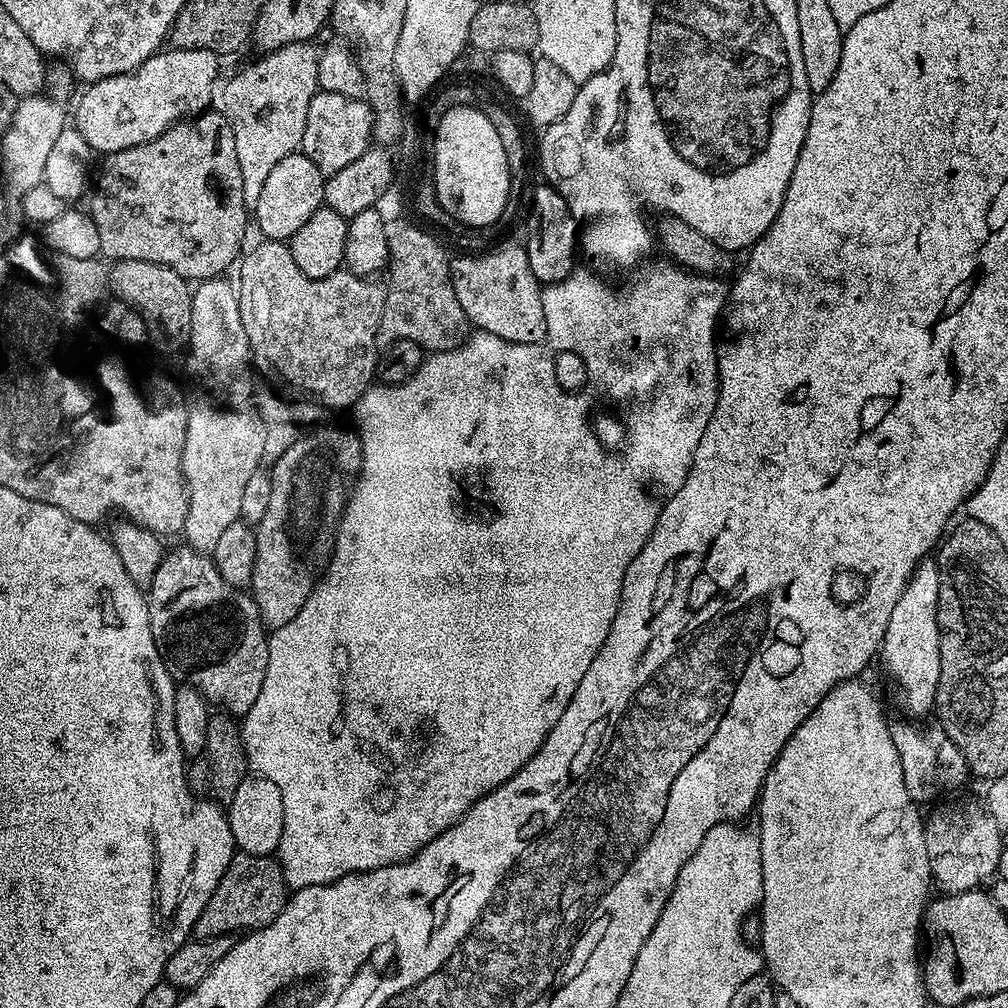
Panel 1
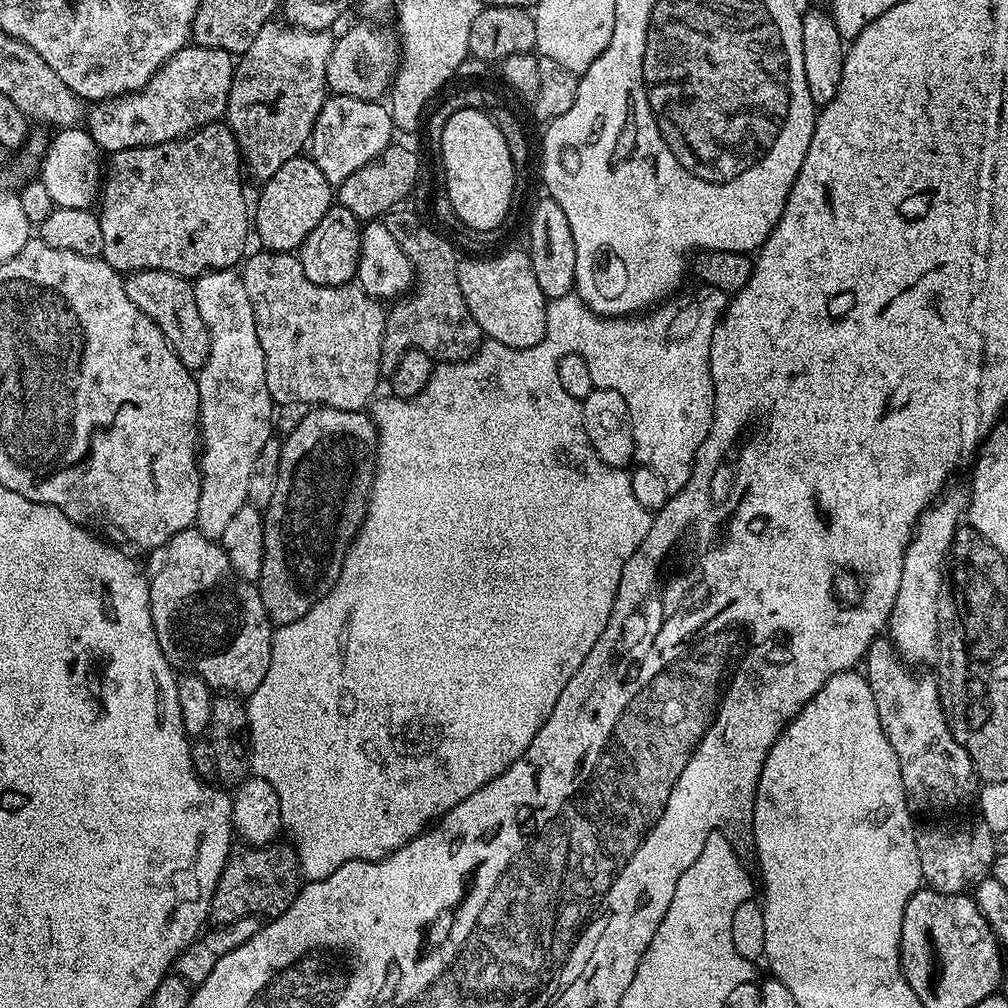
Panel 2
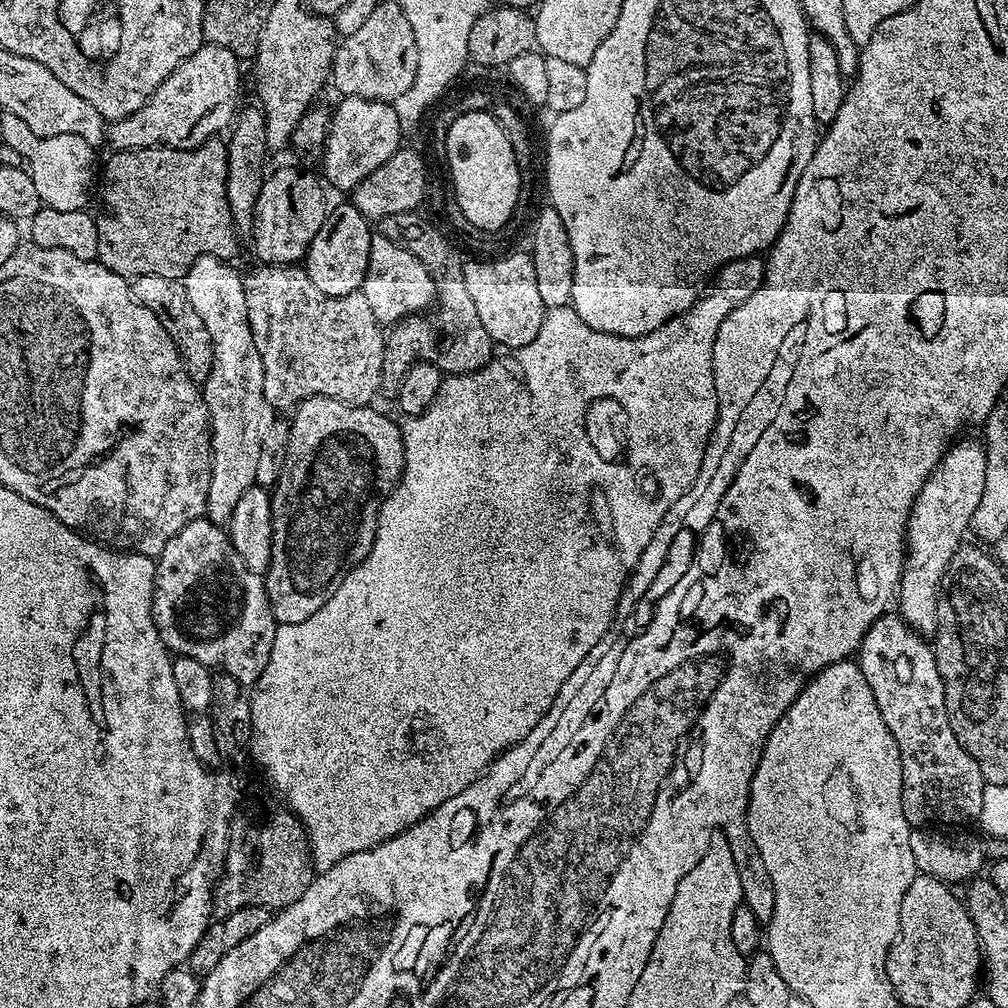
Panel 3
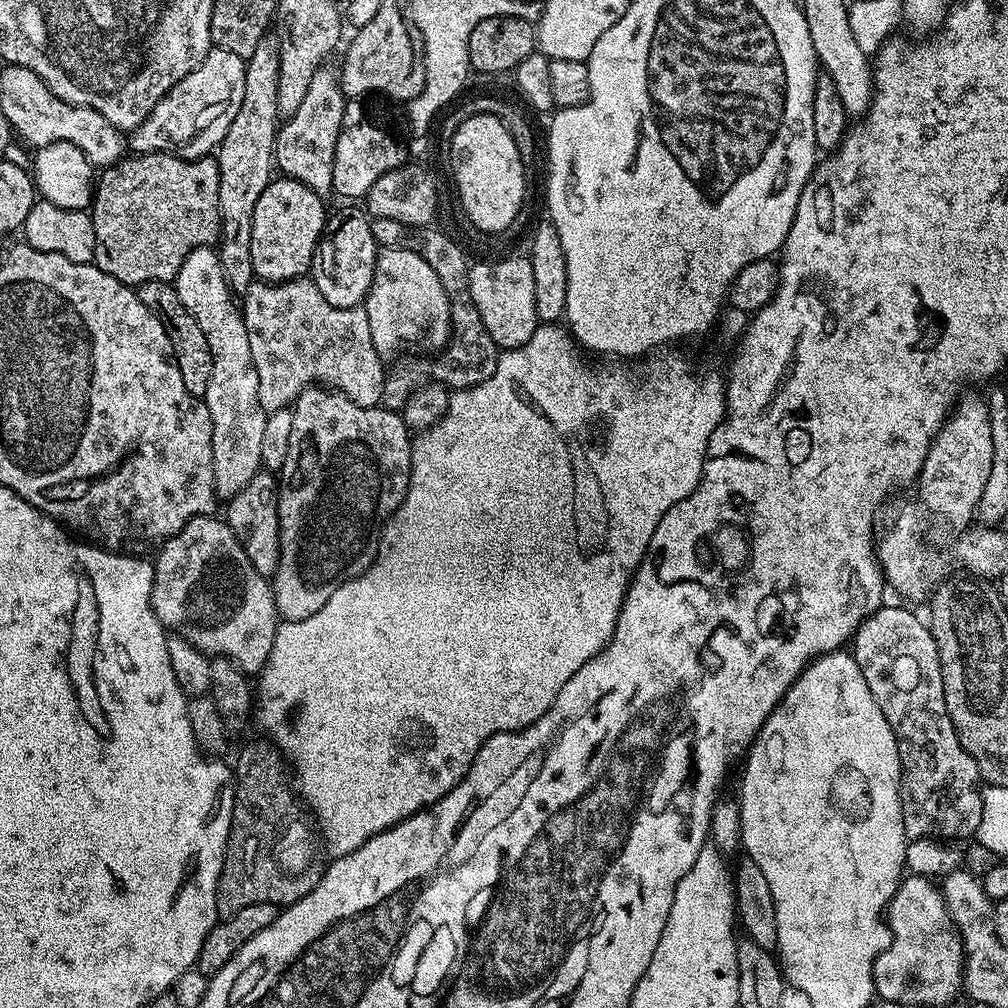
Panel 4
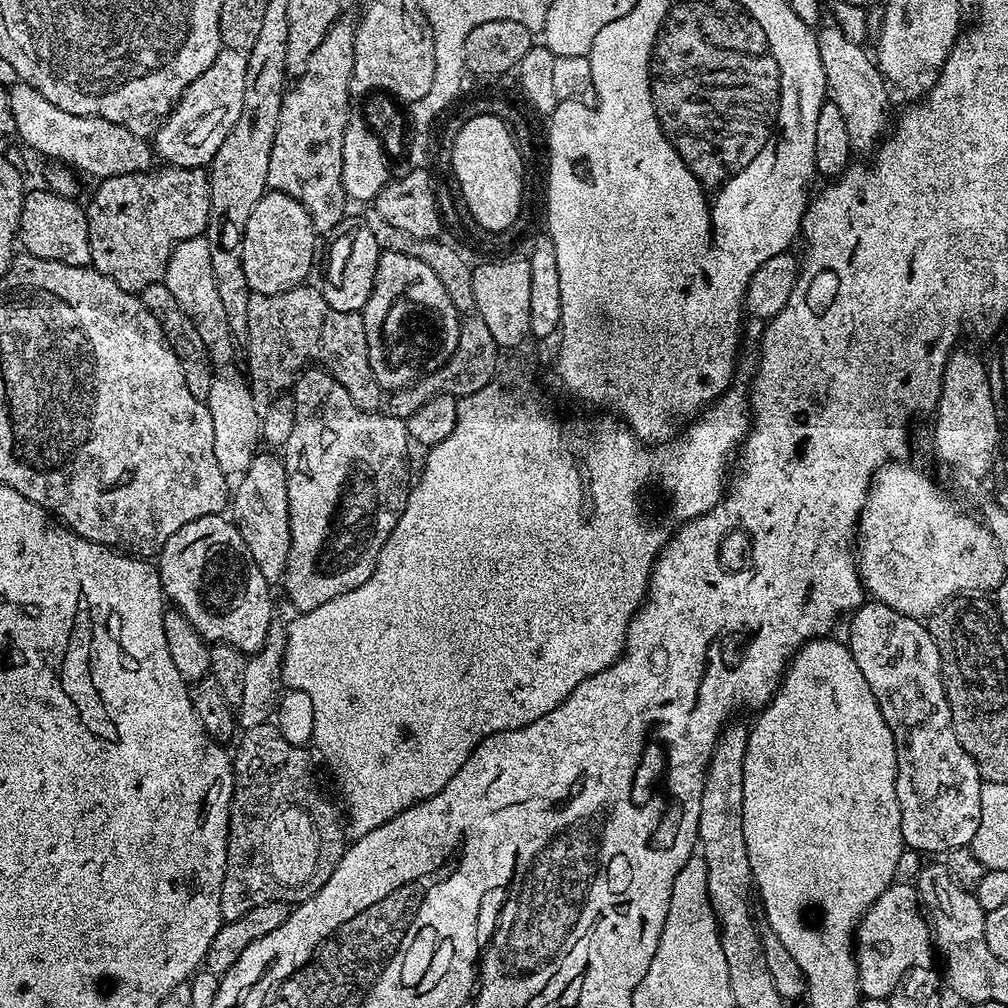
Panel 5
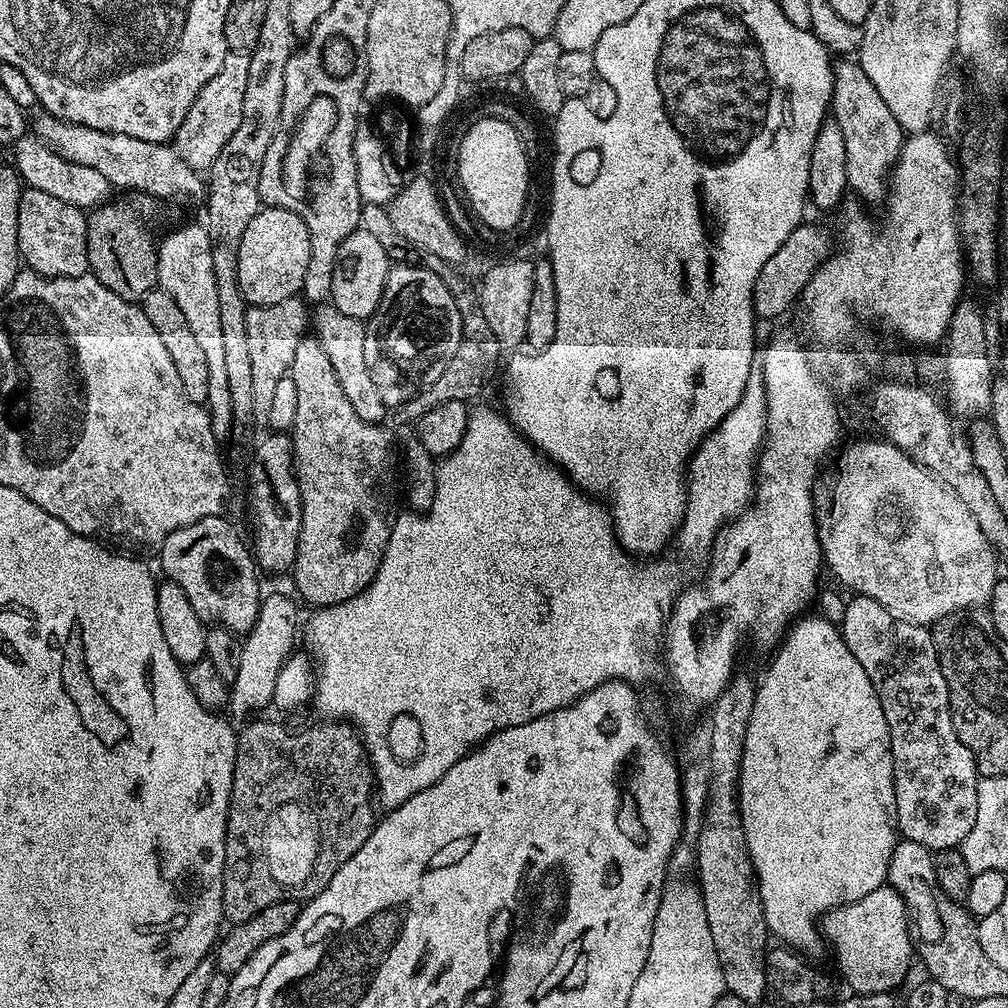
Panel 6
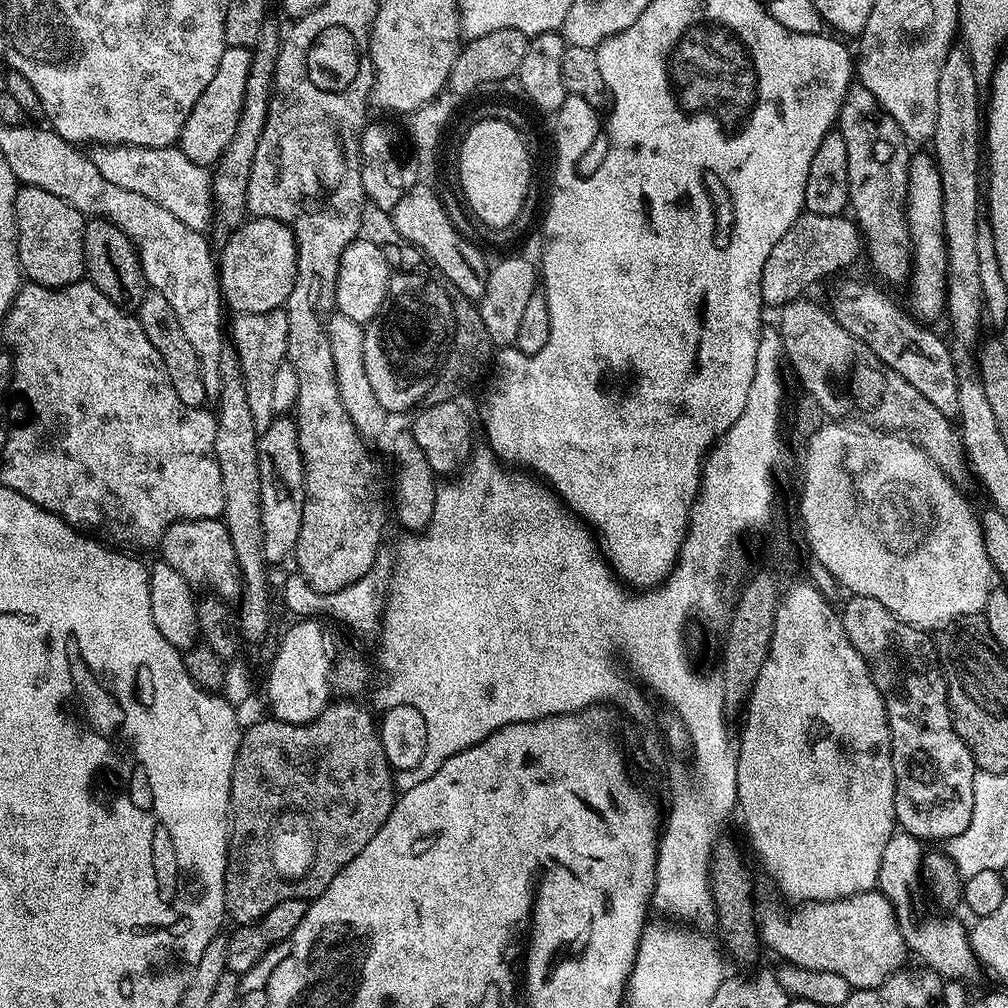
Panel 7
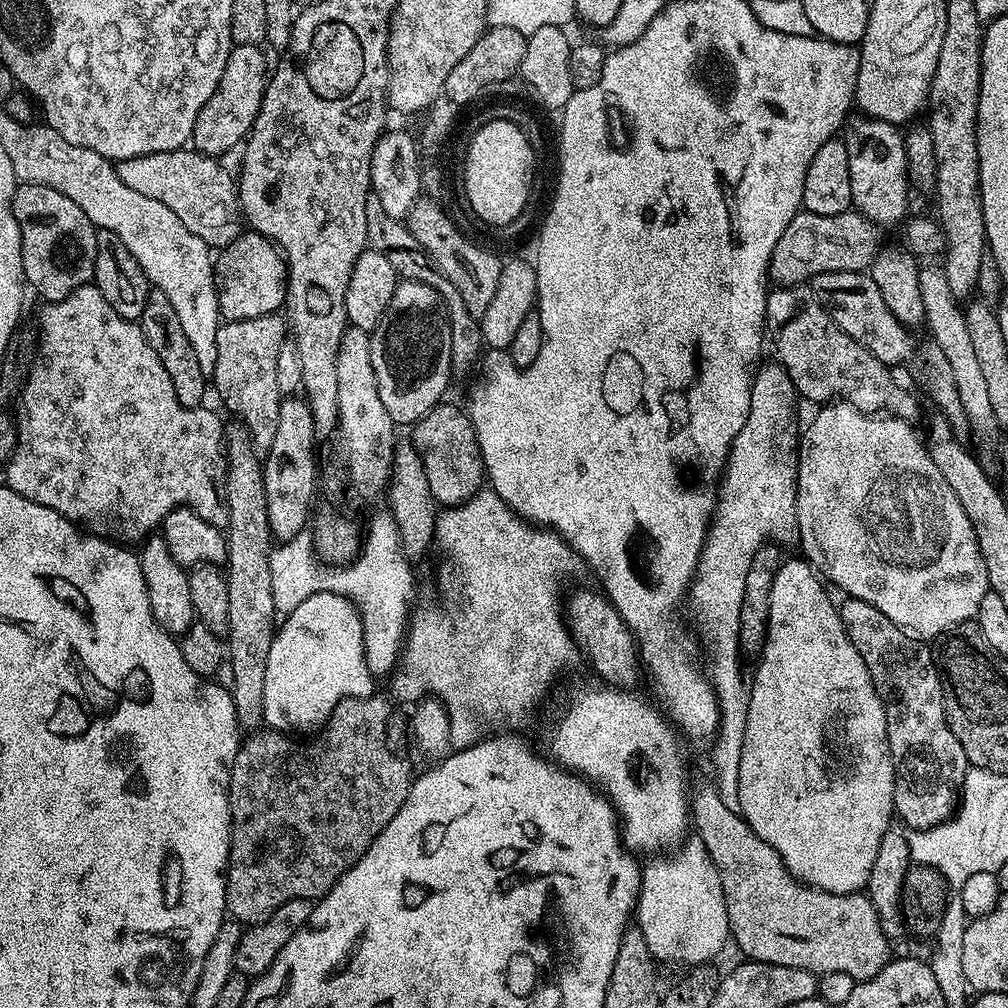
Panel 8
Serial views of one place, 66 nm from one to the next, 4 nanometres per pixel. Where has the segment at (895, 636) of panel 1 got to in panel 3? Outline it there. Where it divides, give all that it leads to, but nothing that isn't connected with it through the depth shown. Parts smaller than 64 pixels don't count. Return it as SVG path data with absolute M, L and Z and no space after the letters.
M960 438L945 452L935 470L926 478L918 498L908 514L908 530L906 533L906 555L904 566L900 569L898 585L898 614L914 631L928 638L938 626L938 598L940 597L940 580L948 568L950 558L954 558L956 549L965 543L972 527L972 515L982 499L982 489L986 486L986 454L984 445L979 439L964 440Z

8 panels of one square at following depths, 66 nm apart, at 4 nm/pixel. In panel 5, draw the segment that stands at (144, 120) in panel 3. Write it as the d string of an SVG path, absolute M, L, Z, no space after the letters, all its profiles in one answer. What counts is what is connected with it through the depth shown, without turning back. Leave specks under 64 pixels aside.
M224 48L210 62L210 66L186 90L172 107L172 112L154 133L154 152L160 156L165 165L173 168L204 168L211 165L212 156L218 154L218 146L226 142L226 134L234 130L234 122L238 122L238 114L242 114L242 94L246 94L246 62L247 55Z

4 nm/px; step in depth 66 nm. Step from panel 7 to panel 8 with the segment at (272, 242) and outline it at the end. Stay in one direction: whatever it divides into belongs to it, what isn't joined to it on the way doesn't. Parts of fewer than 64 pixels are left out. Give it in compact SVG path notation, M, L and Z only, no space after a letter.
M241 231L214 260L218 310L224 320L245 320L279 313L288 289L288 266L279 248L261 232Z

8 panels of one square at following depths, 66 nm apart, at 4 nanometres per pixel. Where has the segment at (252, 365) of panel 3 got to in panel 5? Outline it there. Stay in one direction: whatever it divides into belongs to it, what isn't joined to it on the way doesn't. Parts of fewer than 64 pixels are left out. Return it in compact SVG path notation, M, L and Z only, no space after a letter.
M195 236L182 241L170 254L170 262L166 266L163 284L168 287L170 294L178 298L178 306L186 310L186 314L194 322L202 342L206 342L208 356L212 359L212 385L210 398L206 401L210 410L210 418L214 418L214 458L218 458L218 466L224 471L225 477L239 478L250 466L256 456L260 439L261 413L254 410L254 398L245 373L236 365L237 345L230 334L230 326L226 326L226 313L218 295L218 282L214 282L214 270L210 266L210 246L204 236Z

